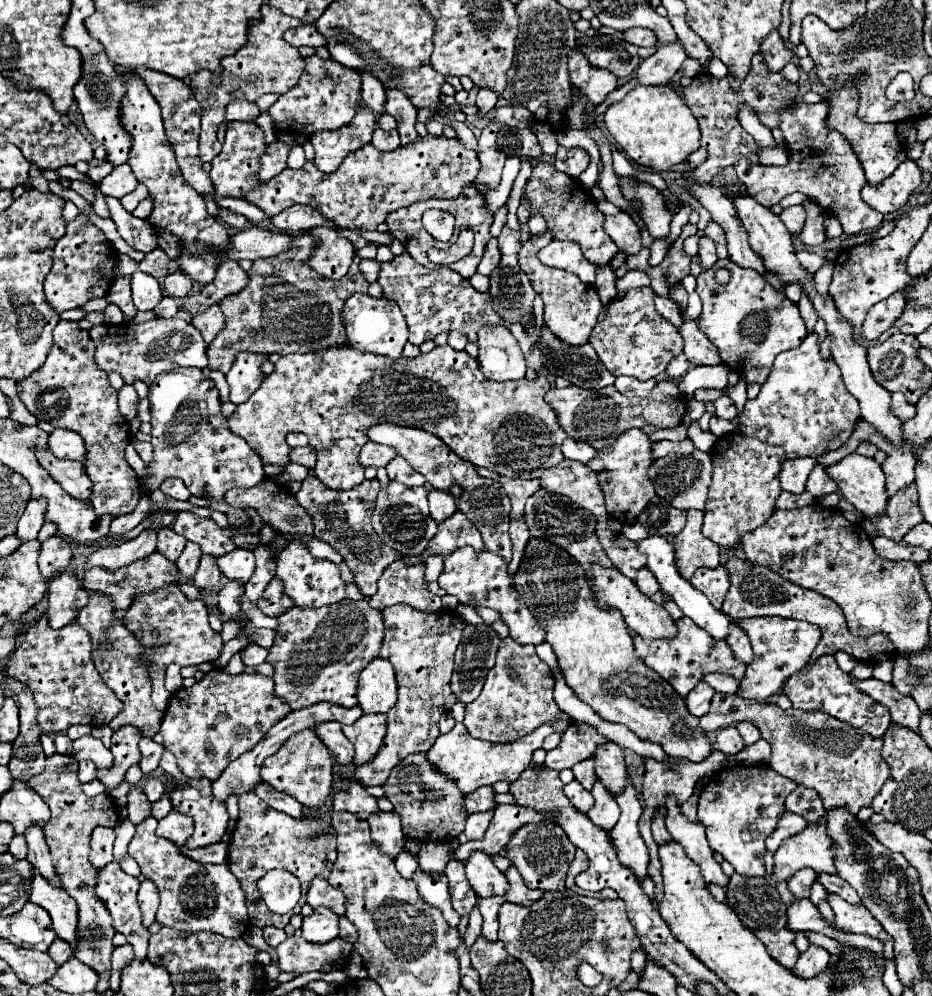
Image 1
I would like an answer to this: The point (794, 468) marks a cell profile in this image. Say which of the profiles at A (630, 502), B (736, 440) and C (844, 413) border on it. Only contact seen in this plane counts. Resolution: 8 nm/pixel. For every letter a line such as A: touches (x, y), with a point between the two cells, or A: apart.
A: apart
B: touches (778, 475)
C: touches (803, 457)

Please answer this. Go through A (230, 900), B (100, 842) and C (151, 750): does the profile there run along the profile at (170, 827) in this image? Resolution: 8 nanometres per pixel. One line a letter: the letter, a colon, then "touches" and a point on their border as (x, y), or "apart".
A: touches (165, 838)
B: apart
C: apart

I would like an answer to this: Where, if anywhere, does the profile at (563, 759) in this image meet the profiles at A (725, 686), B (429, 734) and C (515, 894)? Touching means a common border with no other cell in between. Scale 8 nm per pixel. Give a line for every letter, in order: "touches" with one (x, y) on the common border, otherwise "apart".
A: apart
B: apart
C: apart

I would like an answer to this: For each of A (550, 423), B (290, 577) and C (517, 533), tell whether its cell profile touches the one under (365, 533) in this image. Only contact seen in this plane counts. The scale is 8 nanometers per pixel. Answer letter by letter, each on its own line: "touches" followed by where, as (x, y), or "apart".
A: touches (335, 489)
B: touches (358, 589)
C: apart

